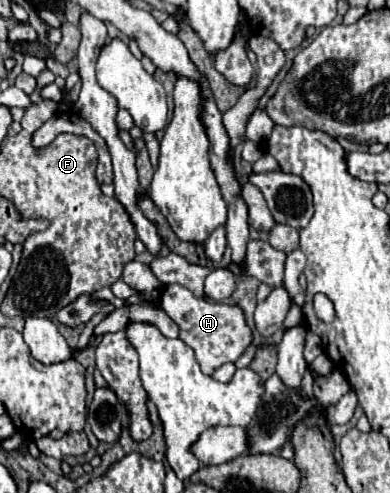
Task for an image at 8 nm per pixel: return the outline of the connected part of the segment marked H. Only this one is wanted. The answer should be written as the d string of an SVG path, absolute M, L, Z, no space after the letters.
M165 285L159 295L159 307L177 323L179 339L193 349L195 359L205 375L213 375L213 371L223 363L235 363L251 345L251 329L247 327L239 307L197 299L189 289L181 285Z

